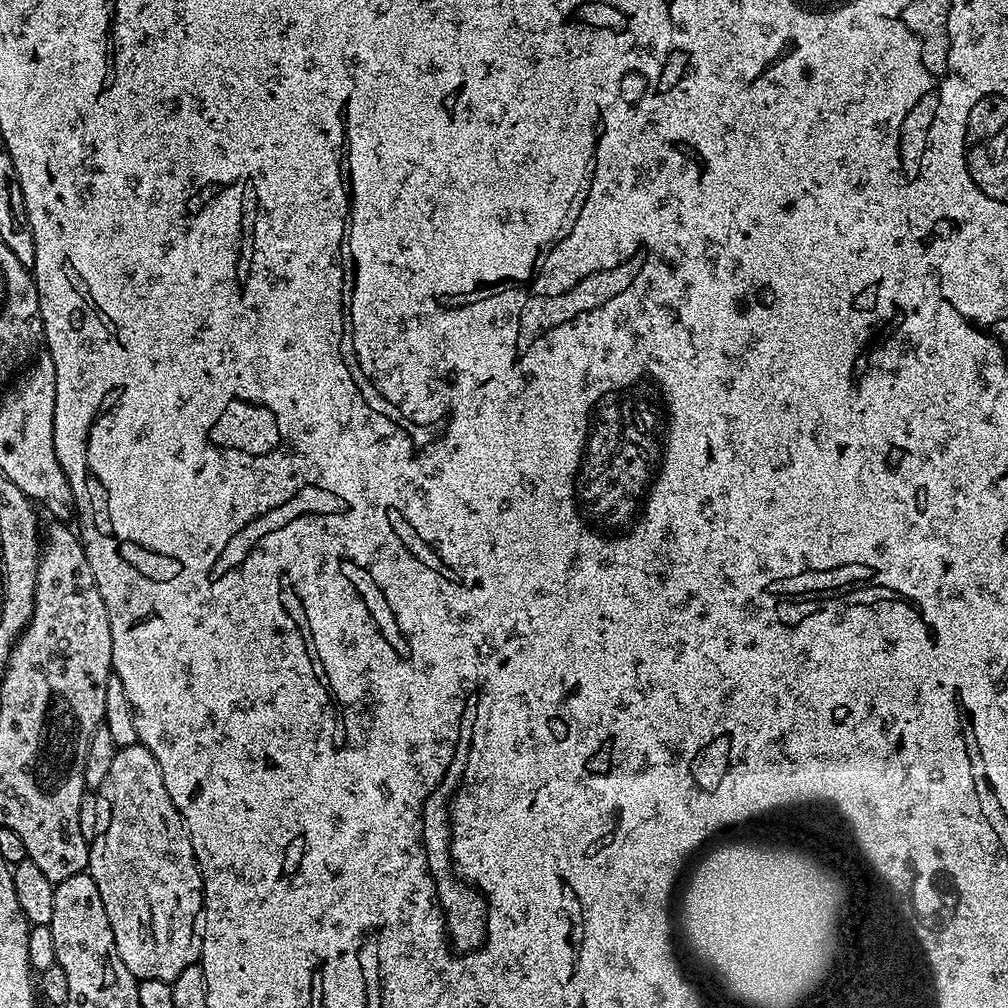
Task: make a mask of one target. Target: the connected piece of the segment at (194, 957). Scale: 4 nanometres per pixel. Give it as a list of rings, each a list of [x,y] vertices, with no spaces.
[[[139,742],[125,748],[117,748],[114,762],[110,765],[109,772],[106,773],[106,782],[102,782],[98,795],[110,810],[110,826],[104,834],[91,841],[86,871],[94,878],[94,886],[98,886],[98,894],[102,894],[102,902],[106,906],[106,918],[110,918],[110,930],[114,930],[116,949],[122,962],[126,962],[126,970],[130,970],[130,974],[134,974],[137,981],[158,978],[170,982],[178,978],[178,974],[182,974],[186,966],[197,963],[200,959],[198,921],[201,919],[204,907],[204,880],[200,877],[200,868],[196,864],[196,855],[194,846],[190,842],[188,827],[184,825],[184,820],[174,806],[170,794],[166,794],[166,782],[162,782],[162,770],[158,770],[158,762],[154,759],[154,754],[150,754],[150,750],[146,750],[146,746]]]

